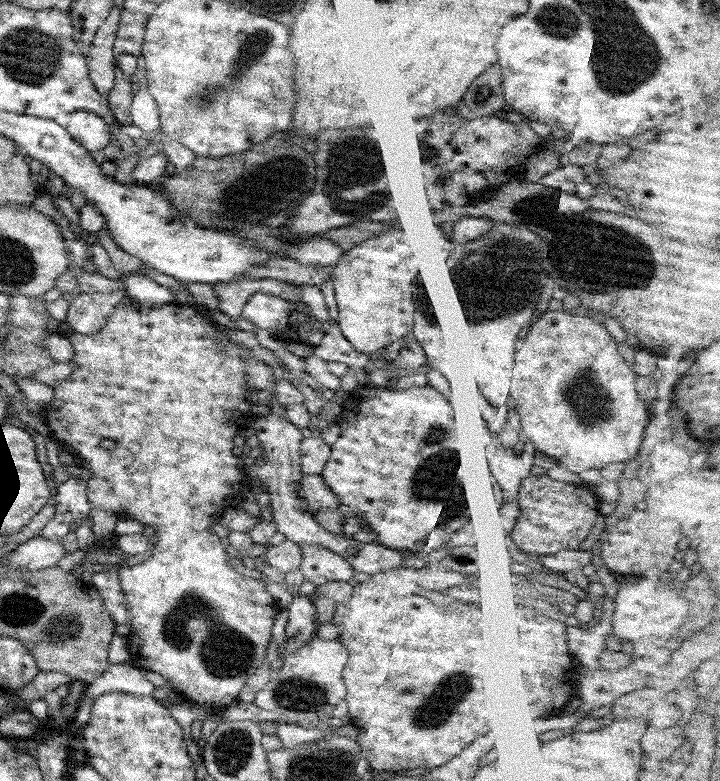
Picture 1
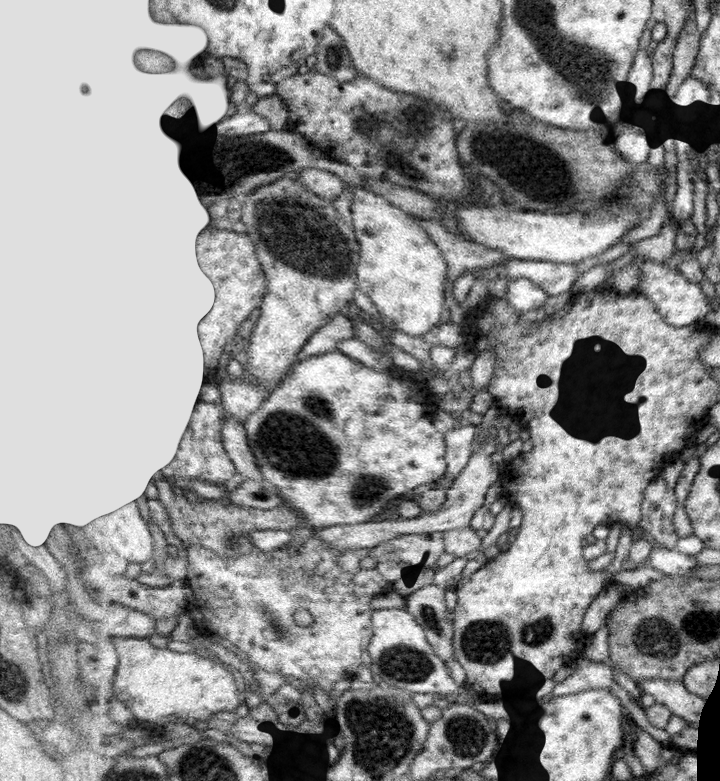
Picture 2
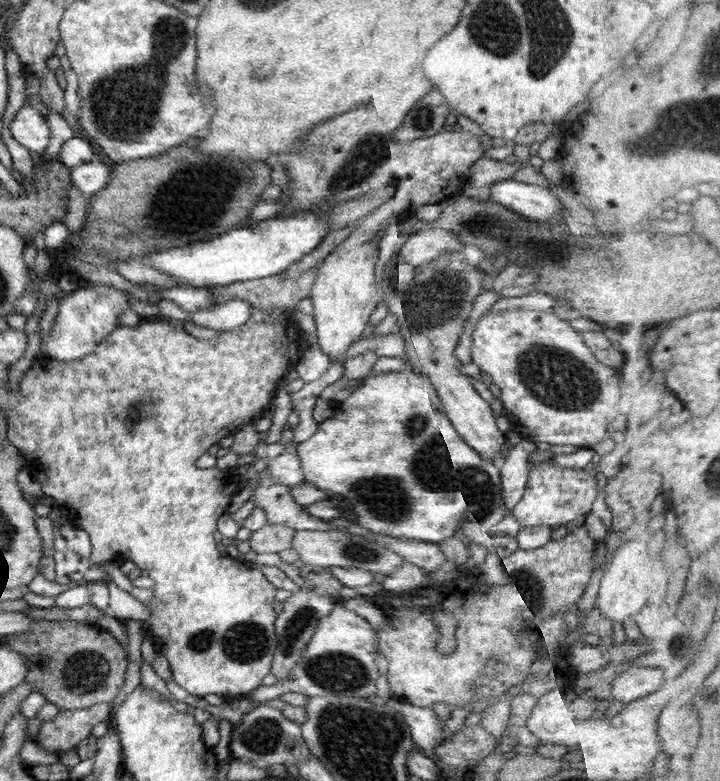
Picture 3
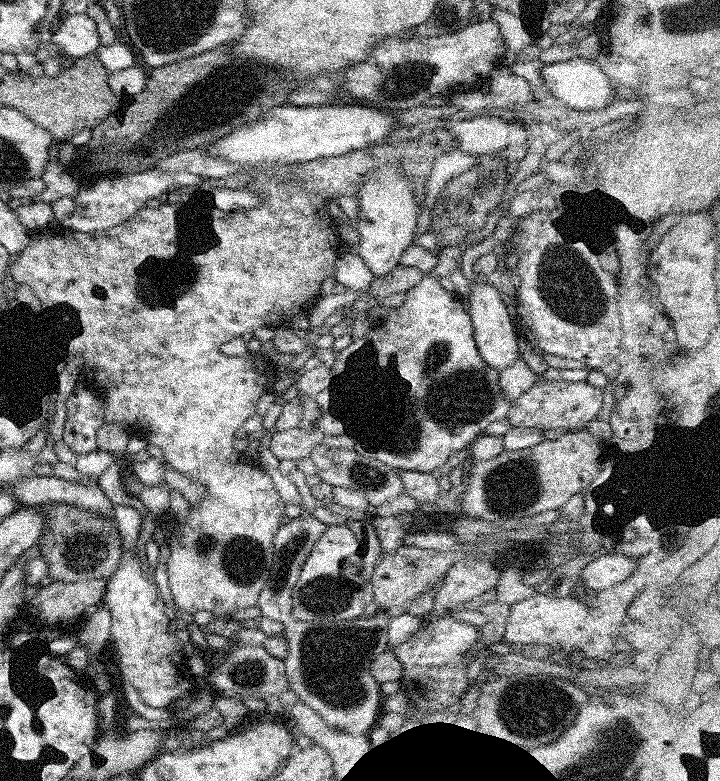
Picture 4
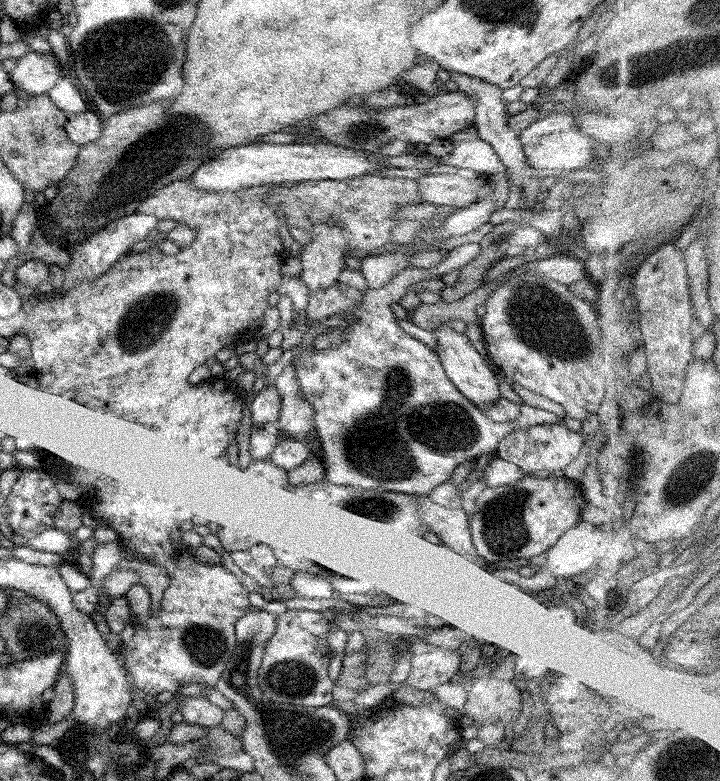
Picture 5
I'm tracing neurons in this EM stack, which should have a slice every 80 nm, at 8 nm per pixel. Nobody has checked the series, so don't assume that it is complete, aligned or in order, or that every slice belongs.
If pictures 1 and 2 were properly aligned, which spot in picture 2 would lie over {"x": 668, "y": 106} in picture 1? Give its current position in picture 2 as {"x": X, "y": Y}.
{"x": 175, "y": 8}

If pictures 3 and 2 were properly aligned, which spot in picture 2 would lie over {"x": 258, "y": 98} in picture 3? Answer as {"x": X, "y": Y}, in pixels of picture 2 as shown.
{"x": 452, "y": 76}

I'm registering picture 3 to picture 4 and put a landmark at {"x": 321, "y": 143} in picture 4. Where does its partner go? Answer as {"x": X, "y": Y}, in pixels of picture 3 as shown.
{"x": 290, "y": 250}

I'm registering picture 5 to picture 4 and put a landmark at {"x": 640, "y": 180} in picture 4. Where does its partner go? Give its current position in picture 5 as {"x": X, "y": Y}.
{"x": 611, "y": 215}

